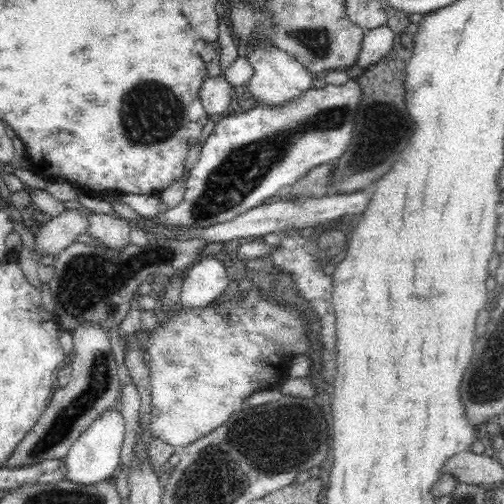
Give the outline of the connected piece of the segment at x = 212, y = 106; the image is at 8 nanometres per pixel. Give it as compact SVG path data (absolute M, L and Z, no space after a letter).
M207 77L199 91L199 98L210 118L215 119L233 108L236 90L224 77Z

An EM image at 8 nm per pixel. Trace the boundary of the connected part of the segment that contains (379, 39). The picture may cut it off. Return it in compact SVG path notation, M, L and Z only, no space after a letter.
M389 27L365 31L362 50L357 65L362 71L376 66L383 58L388 58L394 48L395 35Z

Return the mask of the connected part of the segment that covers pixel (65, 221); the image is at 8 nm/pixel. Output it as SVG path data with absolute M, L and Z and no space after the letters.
M65 209L60 216L47 218L34 233L36 252L39 256L58 254L76 242L80 234L86 234L89 216L79 209Z

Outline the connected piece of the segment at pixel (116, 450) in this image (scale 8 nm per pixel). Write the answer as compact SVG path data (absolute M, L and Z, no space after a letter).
M110 408L99 417L74 441L63 458L66 465L64 478L79 485L93 485L104 480L112 480L119 471L120 447L124 438L124 418L120 409Z

